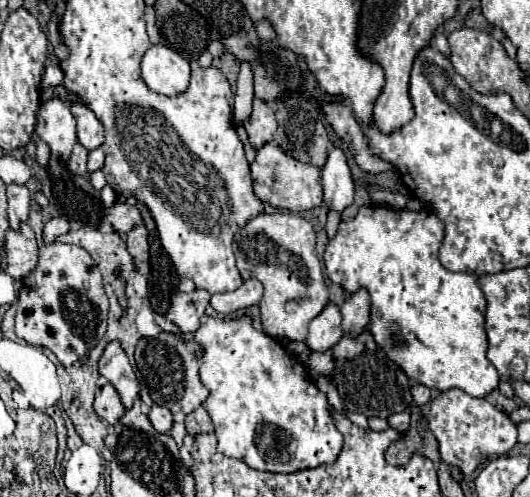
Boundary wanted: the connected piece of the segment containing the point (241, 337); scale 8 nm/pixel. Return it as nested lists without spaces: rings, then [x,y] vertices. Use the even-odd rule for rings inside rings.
[[[202,316],[200,328],[196,330],[196,342],[204,348],[200,358],[200,380],[210,390],[210,396],[202,406],[214,422],[220,454],[244,460],[254,470],[280,474],[330,464],[338,458],[342,450],[342,434],[330,418],[326,396],[310,382],[304,364],[292,358],[278,340],[254,330],[246,316],[230,322]]]

